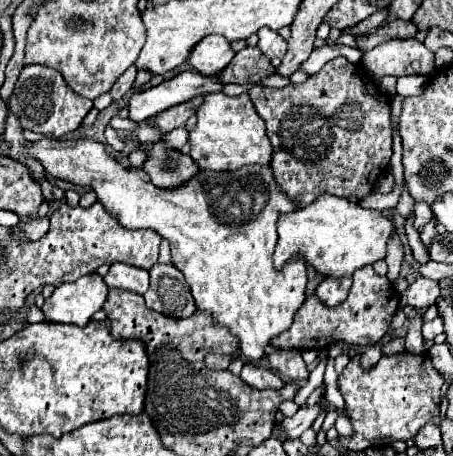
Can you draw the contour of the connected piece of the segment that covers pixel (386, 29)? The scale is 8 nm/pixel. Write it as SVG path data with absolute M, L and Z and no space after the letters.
M390 20L386 24L382 24L378 30L374 30L368 38L358 38L358 44L364 50L372 50L380 42L388 42L392 38L414 38L416 32L418 32L416 30L416 24L412 24L412 22L406 22L406 20Z

